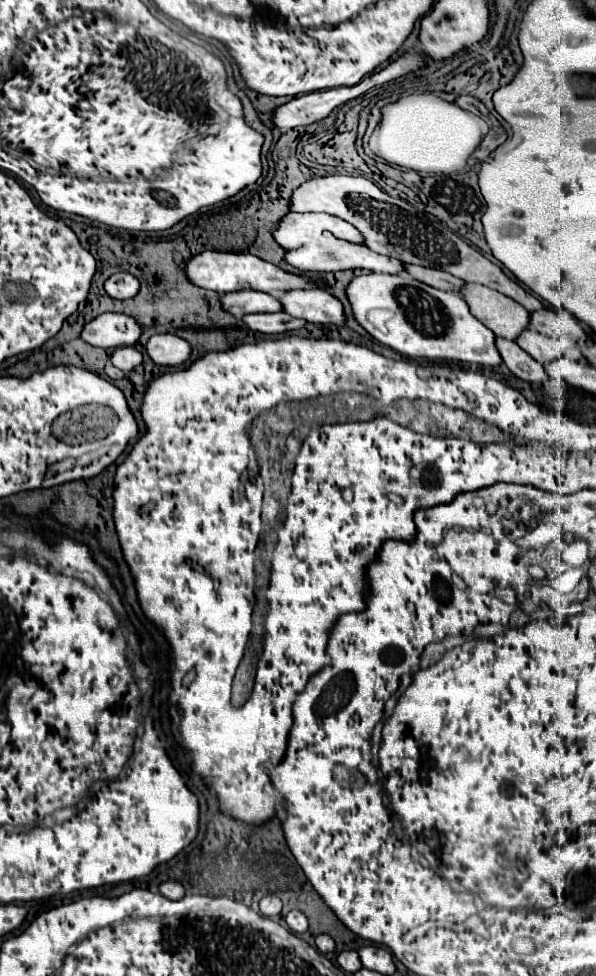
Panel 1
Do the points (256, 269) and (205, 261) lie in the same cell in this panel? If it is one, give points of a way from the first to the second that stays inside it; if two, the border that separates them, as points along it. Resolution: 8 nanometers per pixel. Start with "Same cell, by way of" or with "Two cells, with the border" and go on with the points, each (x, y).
Same cell, by way of (228, 275), (217, 273)

